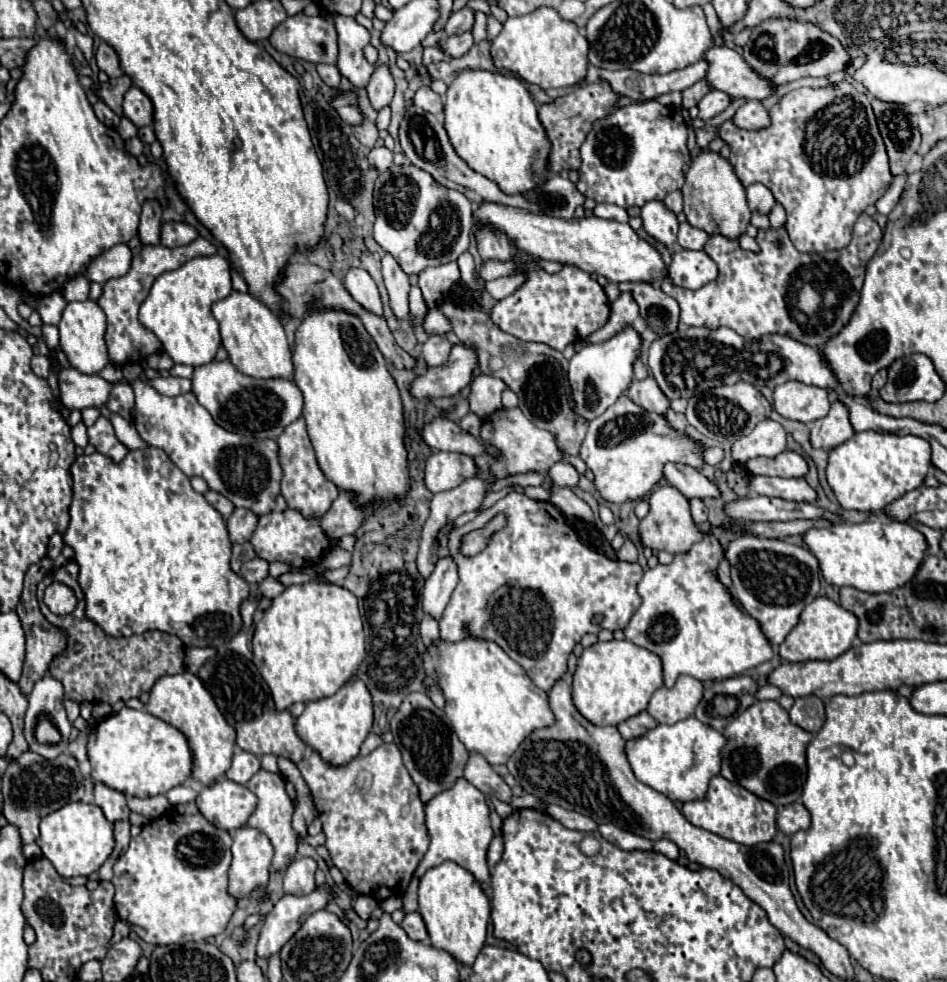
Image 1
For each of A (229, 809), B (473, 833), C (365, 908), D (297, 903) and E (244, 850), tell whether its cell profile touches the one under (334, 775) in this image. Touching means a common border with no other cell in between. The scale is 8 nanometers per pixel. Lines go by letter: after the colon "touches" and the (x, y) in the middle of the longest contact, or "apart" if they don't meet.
A: apart
B: touches (429, 839)
C: touches (369, 896)
D: apart
E: apart

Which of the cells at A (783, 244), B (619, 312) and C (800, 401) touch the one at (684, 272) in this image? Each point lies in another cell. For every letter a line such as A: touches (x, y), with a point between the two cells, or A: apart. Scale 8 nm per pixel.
A: touches (706, 282)
B: apart
C: apart

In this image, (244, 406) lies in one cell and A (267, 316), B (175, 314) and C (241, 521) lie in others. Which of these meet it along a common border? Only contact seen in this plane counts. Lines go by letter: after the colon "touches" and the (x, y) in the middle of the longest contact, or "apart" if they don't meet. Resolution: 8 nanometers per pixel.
A: touches (254, 376)
B: touches (203, 364)
C: apart

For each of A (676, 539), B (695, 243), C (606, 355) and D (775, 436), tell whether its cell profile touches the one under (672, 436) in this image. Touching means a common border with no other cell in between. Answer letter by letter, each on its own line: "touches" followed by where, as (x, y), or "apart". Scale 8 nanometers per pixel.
A: touches (654, 488)
B: apart
C: touches (607, 407)
D: apart

